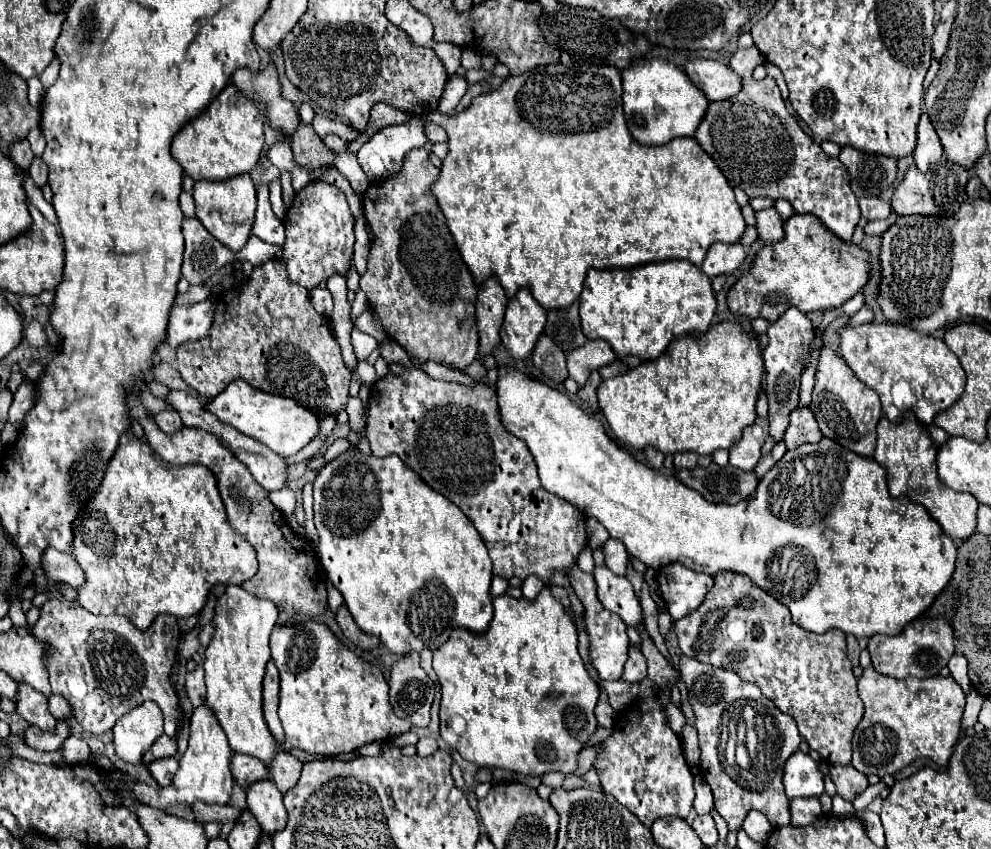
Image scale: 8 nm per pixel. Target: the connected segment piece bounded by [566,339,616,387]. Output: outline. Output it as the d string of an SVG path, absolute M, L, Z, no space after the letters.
M596 339L596 341L588 341L586 345L582 345L580 349L574 349L566 355L568 359L568 373L570 377L582 387L588 379L588 375L594 371L594 369L600 369L608 363L612 363L616 359L612 347L602 341L602 339Z

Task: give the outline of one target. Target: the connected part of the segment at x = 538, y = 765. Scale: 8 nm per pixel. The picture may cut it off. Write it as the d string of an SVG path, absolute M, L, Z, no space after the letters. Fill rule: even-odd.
M548 587L534 603L524 597L494 597L494 619L484 635L454 629L450 639L434 651L432 663L440 687L440 735L466 761L478 767L508 769L524 775L544 775L560 771L574 775L578 755L598 729L594 707L600 697L598 683L588 675L578 653L578 629L564 607L550 595Z

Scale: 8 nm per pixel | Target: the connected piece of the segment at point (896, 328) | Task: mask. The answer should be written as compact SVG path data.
M868 323L860 327L844 325L840 329L840 353L856 377L874 389L882 401L882 411L892 423L900 423L904 415L894 407L890 397L890 387L900 379L906 379L914 395L918 397L914 417L922 425L932 425L934 417L946 411L952 403L962 397L966 385L966 373L958 361L958 357L948 349L948 345L936 337L926 337L914 333L902 325L892 323Z

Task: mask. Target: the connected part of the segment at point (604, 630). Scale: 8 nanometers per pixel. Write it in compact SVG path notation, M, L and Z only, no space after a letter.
M574 567L570 573L570 585L574 589L574 593L578 595L578 599L584 603L586 607L586 627L588 627L588 637L590 637L590 657L592 657L592 665L596 667L598 675L602 679L614 679L618 681L624 673L624 663L628 659L628 635L626 635L626 625L624 621L612 613L612 611L606 611L602 607L602 603L598 601L596 597L596 583L594 583L594 575L588 575L588 573L582 573L578 567Z

